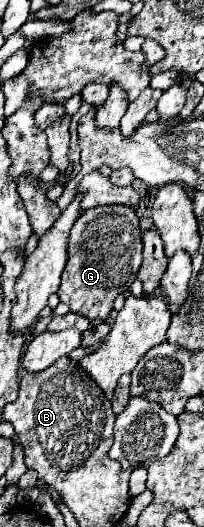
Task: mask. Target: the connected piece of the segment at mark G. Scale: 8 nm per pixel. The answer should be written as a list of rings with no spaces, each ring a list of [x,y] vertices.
[[[99,205],[83,211],[69,233],[69,261],[61,277],[59,299],[67,303],[71,311],[91,321],[105,321],[113,309],[115,297],[127,291],[137,279],[141,265],[141,235],[135,209],[129,205]]]

